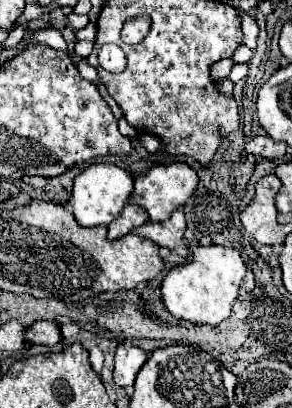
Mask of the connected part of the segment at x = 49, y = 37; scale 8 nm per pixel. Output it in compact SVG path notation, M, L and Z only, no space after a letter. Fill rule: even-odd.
M44 28L44 30L36 32L36 34L28 40L28 46L34 44L34 42L46 44L46 46L50 46L50 48L58 48L58 50L62 50L62 52L68 52L68 44L64 42L62 34L60 34L58 30L54 30L54 28Z

